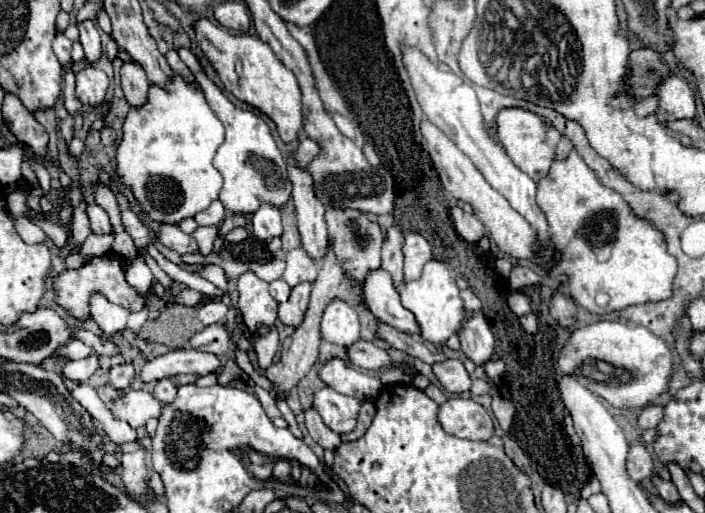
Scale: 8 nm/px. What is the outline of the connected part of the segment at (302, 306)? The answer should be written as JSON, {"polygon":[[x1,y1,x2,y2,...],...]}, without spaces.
{"polygon":[[301,282,291,290,291,296,287,302,279,304,279,320,283,324,297,328,303,322,307,304,309,304,309,292,311,292,311,284]]}

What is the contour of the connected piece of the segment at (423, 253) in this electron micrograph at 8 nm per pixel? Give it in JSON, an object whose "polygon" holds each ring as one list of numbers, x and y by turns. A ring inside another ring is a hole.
{"polygon":[[407,232,403,242,403,256,405,256,405,282,417,280,421,276,423,264,431,260,431,246,421,234]]}

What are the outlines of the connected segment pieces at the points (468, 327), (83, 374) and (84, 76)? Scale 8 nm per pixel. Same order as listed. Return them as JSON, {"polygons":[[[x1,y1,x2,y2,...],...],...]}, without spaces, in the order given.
{"polygons":[[[481,312,473,314,461,326,459,338,461,338,461,350,477,366,481,366,483,362,487,362,491,358,493,348,495,348,495,338,493,338,493,332,491,332,491,328,489,328,489,324]],[[97,354,89,356,89,358,83,358,83,360,67,360,63,364,63,376,77,382,77,384,83,384,87,382,93,372,99,368,99,362,97,362]],[[85,66,81,72,77,72,77,82,75,82,75,94,81,100,81,104,87,106,99,106,105,100,109,80,103,70]]]}

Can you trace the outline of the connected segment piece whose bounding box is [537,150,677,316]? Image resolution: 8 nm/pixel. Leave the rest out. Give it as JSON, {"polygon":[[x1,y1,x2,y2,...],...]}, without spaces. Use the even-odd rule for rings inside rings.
{"polygon":[[575,150,565,160,553,162,549,174,539,180,537,204,547,216,549,232,551,232,551,238,555,240,555,246,559,250,563,248,563,260,559,264,559,272,567,274,569,292,579,306,583,306,591,314,603,316,603,314,625,310,635,304,657,302,671,296,671,284,677,272,677,260,671,254,667,254,663,234,655,230,651,222,633,216,631,208,621,198,621,194,613,192,611,188,605,188],[599,290,611,296,611,302,607,308,595,306,595,294]]}

